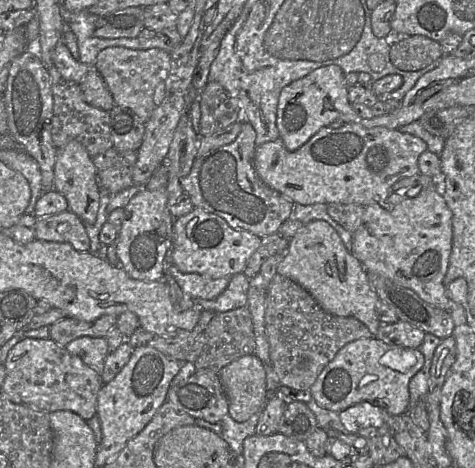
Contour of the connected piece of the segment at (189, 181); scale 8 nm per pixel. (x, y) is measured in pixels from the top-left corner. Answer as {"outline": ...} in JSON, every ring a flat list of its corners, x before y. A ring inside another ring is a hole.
{"outline":[[243,121,241,131,233,142,195,158,191,171,183,180,183,190,190,196,194,207,223,218,236,230,244,230,263,238,278,233,279,227,290,217,295,203,267,186,258,176,254,167,255,140,254,127,248,121]]}

